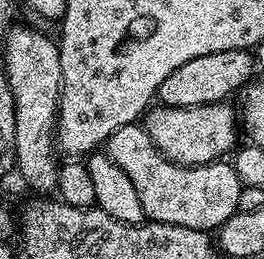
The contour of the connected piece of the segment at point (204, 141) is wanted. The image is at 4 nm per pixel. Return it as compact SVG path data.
M221 102L189 108L156 106L143 117L142 123L150 134L154 146L166 159L176 164L210 164L227 157L224 155L237 147L238 112L230 105L231 103Z

